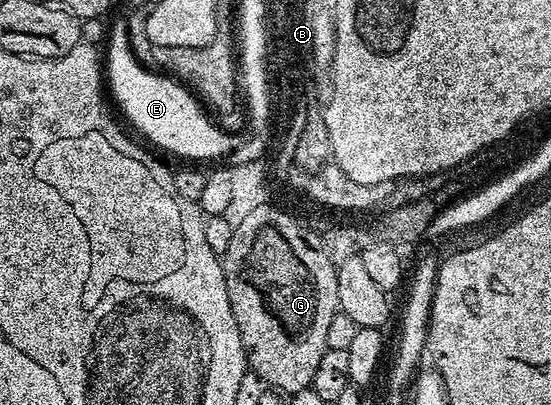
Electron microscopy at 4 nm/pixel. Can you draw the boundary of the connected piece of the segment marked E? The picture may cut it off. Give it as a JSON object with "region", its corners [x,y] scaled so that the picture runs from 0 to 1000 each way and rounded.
{"region":[[[201,84],[196,96],[198,116],[200,146],[196,136],[189,156],[198,232],[209,257],[214,252],[221,262],[223,279],[236,291],[238,309],[254,331],[267,333],[283,360],[296,363],[316,383],[332,383],[338,390],[332,395],[338,398],[396,393],[401,383],[414,380],[417,363],[430,358],[434,336],[405,321],[387,291],[381,296],[383,286],[339,217],[314,193],[281,180],[252,156],[236,119],[232,84]]]}

